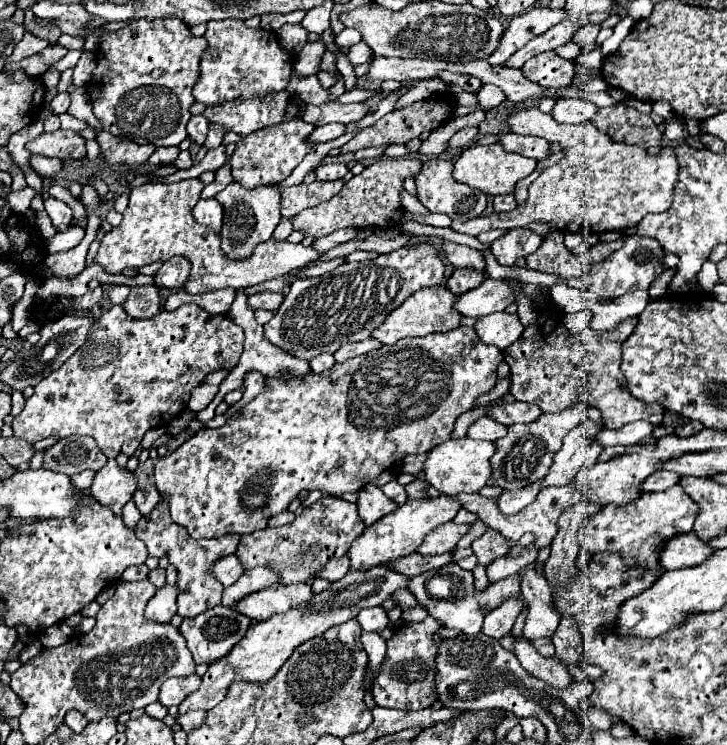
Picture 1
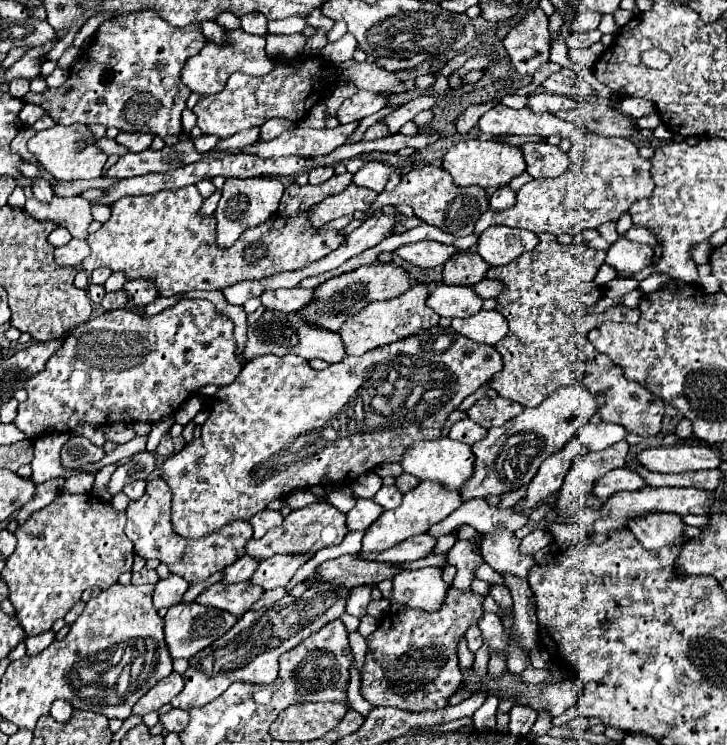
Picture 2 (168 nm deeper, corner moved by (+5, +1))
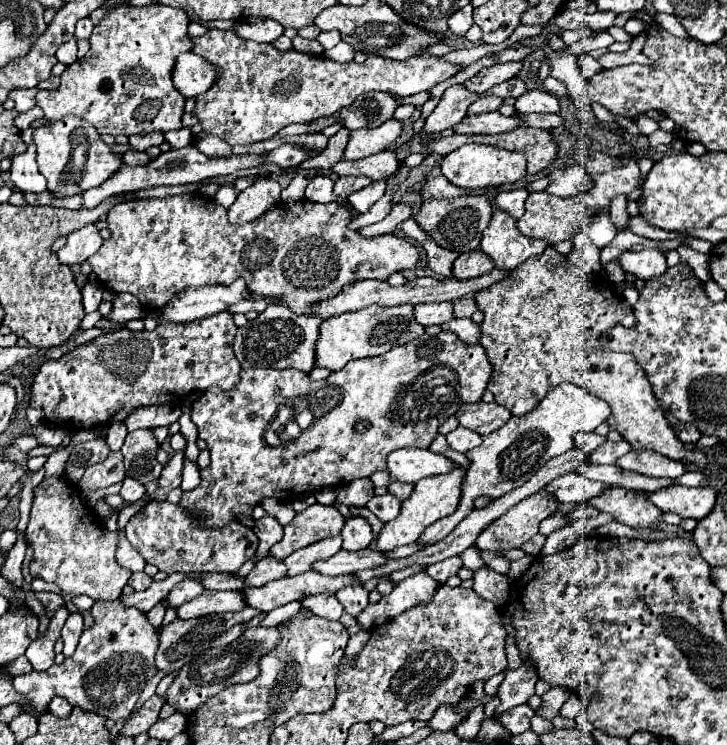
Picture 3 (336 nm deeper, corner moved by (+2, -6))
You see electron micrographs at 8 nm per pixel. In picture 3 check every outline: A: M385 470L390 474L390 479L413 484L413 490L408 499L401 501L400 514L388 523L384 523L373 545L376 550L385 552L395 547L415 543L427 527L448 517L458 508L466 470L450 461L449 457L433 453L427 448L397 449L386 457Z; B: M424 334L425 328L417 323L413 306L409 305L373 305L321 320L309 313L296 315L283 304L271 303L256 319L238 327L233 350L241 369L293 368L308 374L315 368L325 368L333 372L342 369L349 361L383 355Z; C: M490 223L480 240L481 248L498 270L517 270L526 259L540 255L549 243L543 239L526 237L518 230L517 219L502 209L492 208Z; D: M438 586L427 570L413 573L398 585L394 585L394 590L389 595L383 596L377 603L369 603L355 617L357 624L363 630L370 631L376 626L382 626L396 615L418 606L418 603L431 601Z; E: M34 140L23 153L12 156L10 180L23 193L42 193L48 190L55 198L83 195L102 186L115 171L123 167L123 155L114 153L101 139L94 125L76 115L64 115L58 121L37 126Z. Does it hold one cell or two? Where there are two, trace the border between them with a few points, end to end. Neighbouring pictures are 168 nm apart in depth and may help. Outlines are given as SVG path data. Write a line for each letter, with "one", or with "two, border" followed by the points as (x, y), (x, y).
A: two, border (457, 466), (445, 473), (422, 477), (413, 484)
B: two, border (322, 320), (318, 328), (316, 342), (313, 346), (313, 362), (315, 367)
C: one
D: one
E: two, border (33, 141), (36, 148), (37, 168), (46, 181), (47, 189)

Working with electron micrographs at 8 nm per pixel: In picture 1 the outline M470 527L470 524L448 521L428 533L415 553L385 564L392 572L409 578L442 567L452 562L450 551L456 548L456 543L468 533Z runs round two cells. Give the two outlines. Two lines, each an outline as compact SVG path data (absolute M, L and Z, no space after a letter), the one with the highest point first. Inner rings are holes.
M448 521L433 529L431 533L424 538L424 541L416 548L416 553L425 556L442 555L449 553L456 548L461 537L464 537L471 525L460 525L454 521Z
M415 552L408 554L407 557L389 561L389 563L385 564L392 572L400 573L401 576L410 578L451 563L452 558L453 556L450 552L434 556L420 555L420 553Z

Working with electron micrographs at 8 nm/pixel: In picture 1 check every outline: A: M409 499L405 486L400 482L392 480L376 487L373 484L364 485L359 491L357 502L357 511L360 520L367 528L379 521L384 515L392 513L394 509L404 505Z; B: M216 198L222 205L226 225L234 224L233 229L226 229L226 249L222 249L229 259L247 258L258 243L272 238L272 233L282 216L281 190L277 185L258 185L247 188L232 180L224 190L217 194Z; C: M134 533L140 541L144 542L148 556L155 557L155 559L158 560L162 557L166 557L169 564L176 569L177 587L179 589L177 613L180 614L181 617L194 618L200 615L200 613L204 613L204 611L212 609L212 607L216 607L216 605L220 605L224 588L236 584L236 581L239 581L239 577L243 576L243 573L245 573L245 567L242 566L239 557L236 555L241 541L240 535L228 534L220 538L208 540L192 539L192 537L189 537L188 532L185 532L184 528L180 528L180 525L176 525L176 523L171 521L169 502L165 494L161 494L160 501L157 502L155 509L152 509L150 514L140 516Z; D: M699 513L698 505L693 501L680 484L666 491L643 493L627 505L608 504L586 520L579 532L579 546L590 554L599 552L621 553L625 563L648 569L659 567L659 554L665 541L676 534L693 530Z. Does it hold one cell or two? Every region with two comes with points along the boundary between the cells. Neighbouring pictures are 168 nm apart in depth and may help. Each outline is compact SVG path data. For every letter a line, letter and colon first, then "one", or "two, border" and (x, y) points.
A: two, border (378, 488), (389, 499), (399, 505)
B: one
C: two, border (235, 554), (224, 556), (212, 567), (212, 574), (225, 587)
D: one

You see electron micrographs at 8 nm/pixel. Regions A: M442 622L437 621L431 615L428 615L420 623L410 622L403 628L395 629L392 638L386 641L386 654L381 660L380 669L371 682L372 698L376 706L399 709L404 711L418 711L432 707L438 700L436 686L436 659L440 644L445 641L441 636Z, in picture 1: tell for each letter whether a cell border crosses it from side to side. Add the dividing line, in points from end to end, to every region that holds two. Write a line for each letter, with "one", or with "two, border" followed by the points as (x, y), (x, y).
A: one

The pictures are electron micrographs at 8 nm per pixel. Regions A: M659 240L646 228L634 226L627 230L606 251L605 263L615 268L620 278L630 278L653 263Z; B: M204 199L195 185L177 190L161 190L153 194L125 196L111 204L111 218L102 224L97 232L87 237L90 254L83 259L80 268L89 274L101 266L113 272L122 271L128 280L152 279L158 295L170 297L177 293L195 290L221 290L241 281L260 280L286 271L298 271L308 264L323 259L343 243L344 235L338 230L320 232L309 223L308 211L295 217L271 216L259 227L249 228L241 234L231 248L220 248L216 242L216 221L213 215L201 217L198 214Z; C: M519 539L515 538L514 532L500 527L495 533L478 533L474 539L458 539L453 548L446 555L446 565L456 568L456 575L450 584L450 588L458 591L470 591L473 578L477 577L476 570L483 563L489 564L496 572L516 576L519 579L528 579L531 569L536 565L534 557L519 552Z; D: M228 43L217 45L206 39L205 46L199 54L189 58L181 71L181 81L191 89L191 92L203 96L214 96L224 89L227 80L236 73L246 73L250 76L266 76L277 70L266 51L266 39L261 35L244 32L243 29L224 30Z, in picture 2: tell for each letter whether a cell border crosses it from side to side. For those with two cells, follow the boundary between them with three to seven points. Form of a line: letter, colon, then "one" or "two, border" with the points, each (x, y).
A: two, border (621, 236), (647, 243), (653, 249)
B: one
C: two, border (484, 534), (479, 544), (479, 551), (485, 562)
D: one

